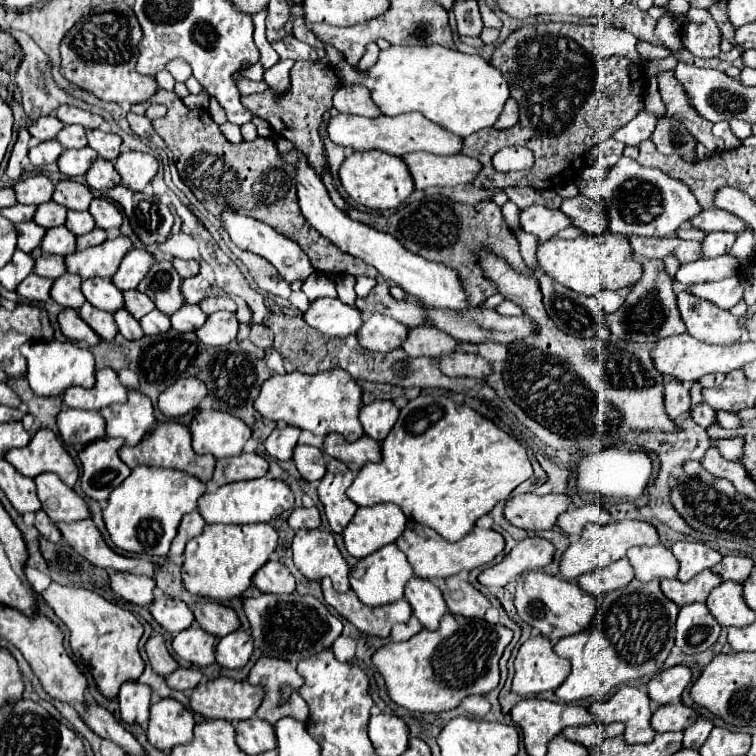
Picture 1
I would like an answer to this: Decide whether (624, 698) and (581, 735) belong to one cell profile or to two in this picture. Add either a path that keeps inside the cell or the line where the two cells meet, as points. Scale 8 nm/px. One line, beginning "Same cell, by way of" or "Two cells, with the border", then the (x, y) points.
Two cells, with the border (596, 722), (596, 724), (601, 725), (610, 725), (611, 723), (616, 722), (621, 722), (622, 724), (625, 724), (623, 736)

